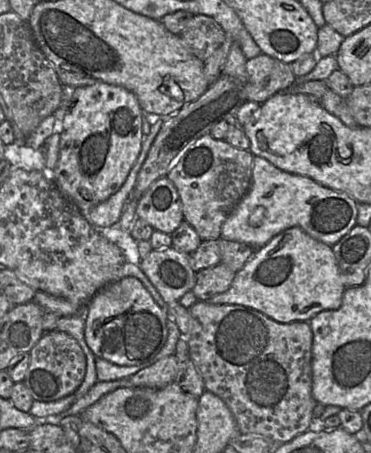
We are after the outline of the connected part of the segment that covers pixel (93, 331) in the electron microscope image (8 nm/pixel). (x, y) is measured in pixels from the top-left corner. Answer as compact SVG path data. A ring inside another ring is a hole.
M135 277L118 279L101 289L86 306L85 340L96 357L121 366L139 365L155 357L168 337L165 312Z

